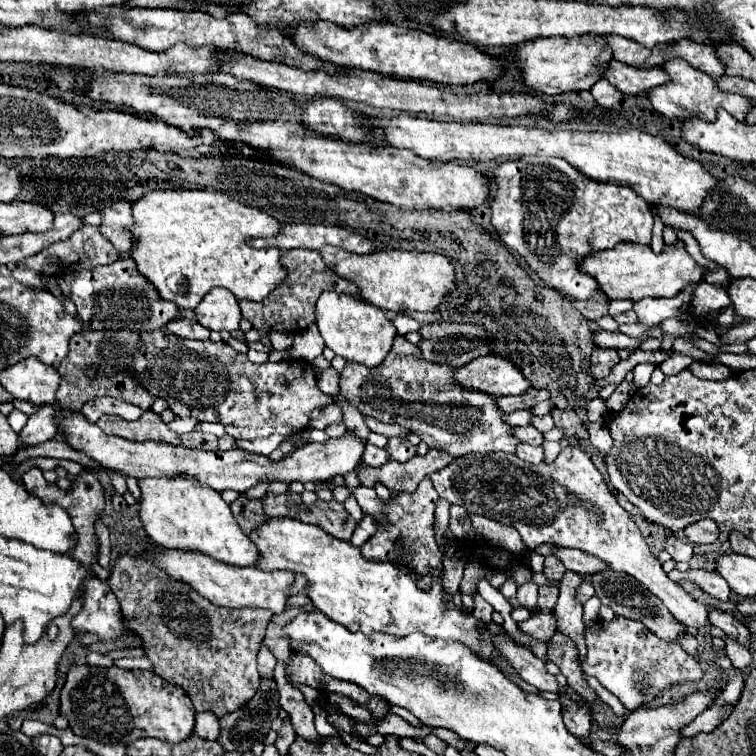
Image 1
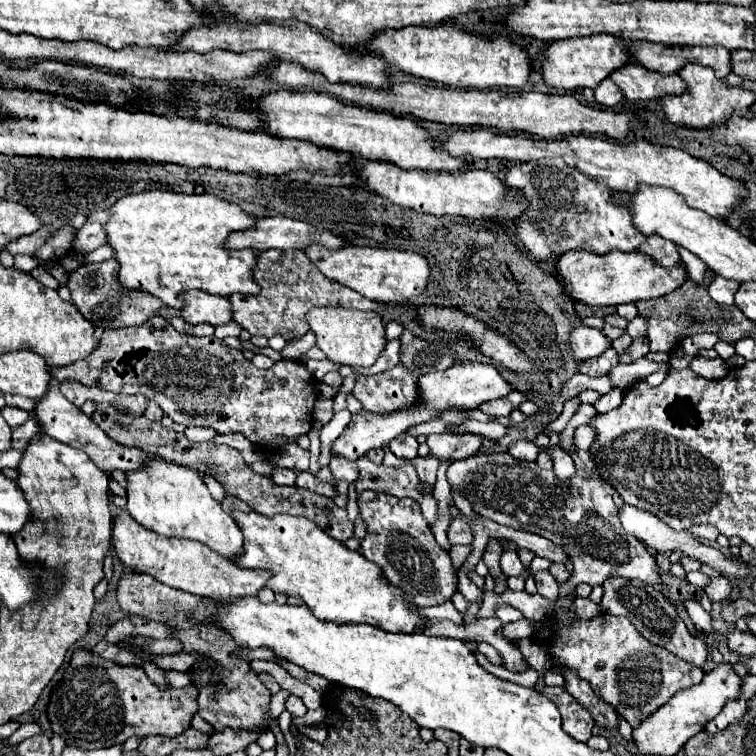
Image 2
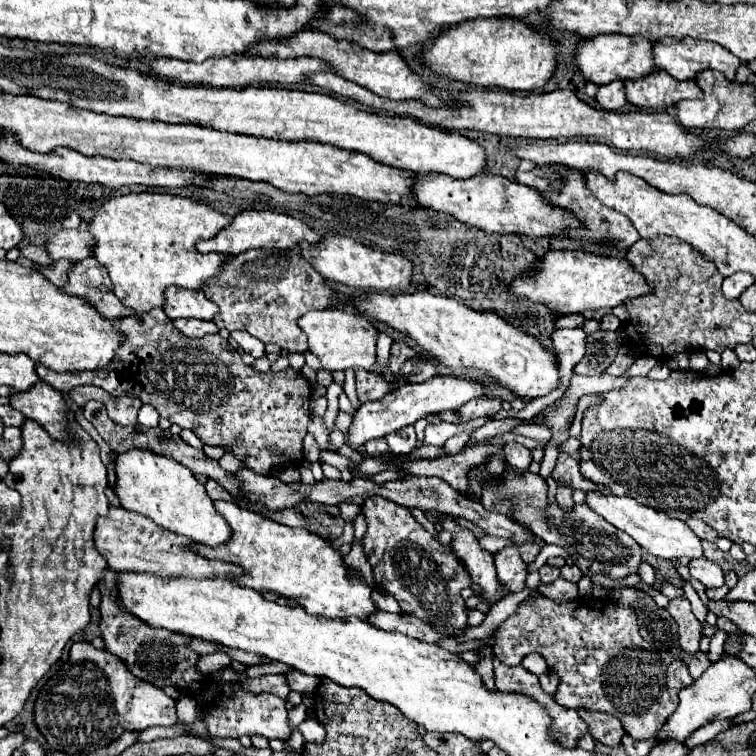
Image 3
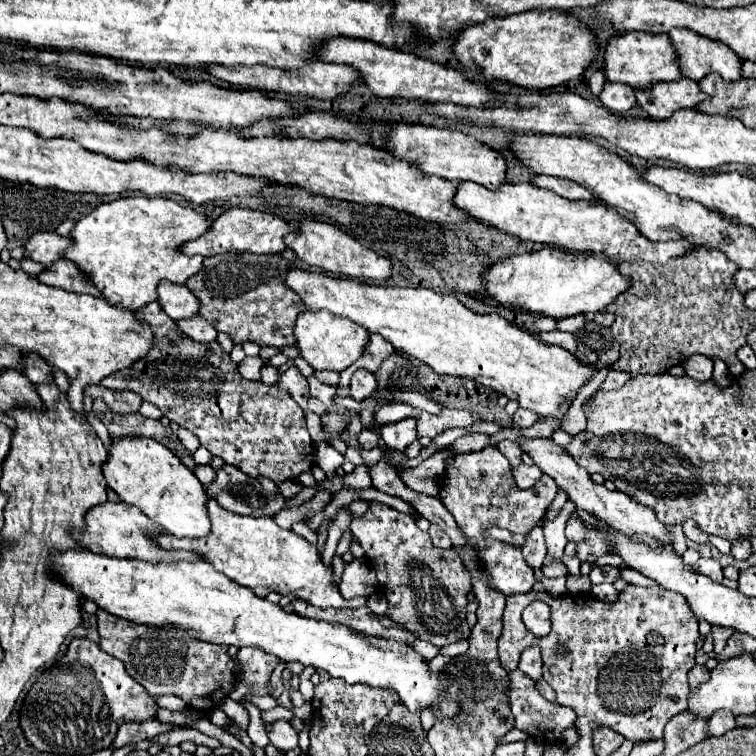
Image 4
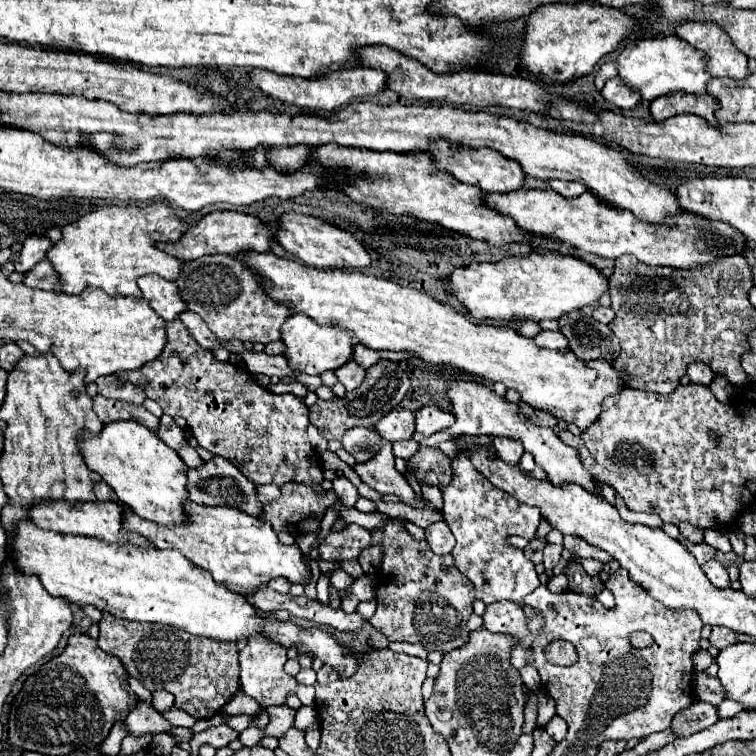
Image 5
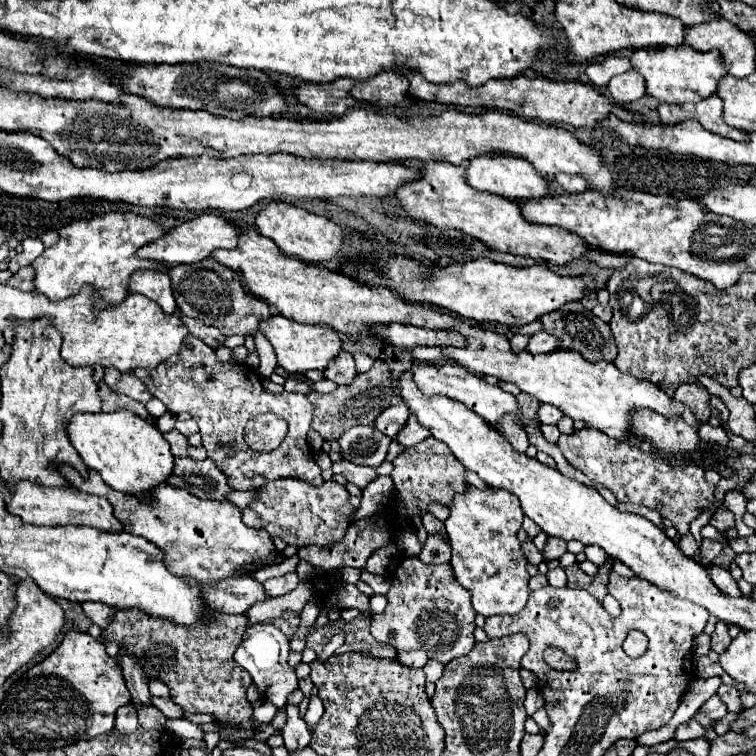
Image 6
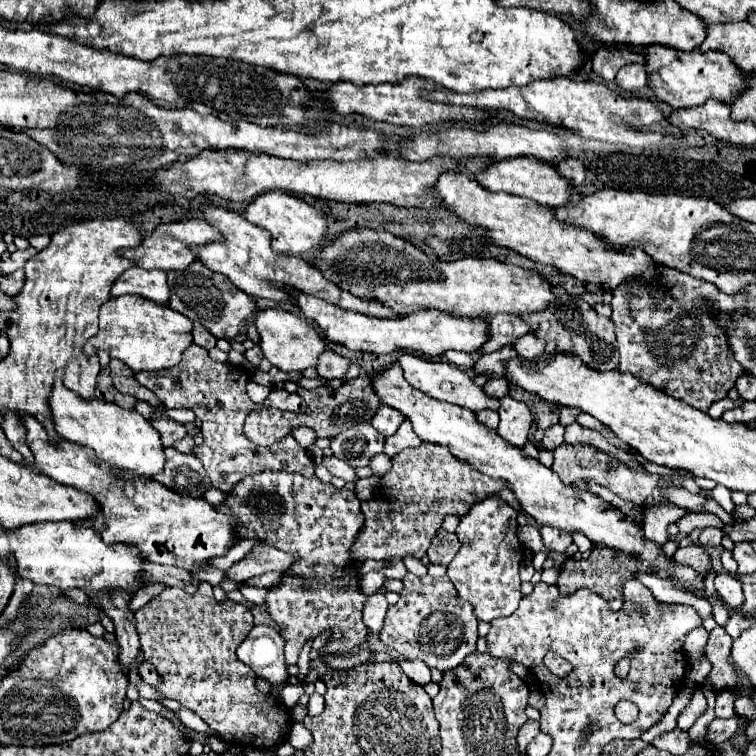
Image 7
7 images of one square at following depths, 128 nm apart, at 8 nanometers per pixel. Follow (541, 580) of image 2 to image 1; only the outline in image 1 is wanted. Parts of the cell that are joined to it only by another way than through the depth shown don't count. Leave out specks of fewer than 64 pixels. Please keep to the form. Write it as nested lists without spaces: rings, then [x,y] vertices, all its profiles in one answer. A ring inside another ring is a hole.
[[[540,586],[540,594],[538,594],[538,610],[542,612],[552,612],[558,600],[558,590],[552,586]]]

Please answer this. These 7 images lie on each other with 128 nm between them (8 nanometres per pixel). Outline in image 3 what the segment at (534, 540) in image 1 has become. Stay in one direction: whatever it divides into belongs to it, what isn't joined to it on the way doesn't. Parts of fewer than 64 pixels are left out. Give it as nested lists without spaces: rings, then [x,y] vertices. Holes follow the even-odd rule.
[[[506,464],[504,474],[498,478],[484,476],[480,480],[482,494],[480,504],[488,512],[504,514],[518,524],[526,526],[532,534],[540,536],[546,544],[556,544],[568,550],[570,558],[576,562],[576,566],[582,570],[584,576],[606,576],[612,580],[624,580],[630,574],[638,574],[638,568],[642,564],[642,548],[626,534],[620,532],[616,526],[606,522],[602,516],[598,516],[586,502],[574,504],[570,510],[564,510],[558,502],[548,502],[548,484],[540,474],[532,474],[530,470],[518,474],[512,466]]]

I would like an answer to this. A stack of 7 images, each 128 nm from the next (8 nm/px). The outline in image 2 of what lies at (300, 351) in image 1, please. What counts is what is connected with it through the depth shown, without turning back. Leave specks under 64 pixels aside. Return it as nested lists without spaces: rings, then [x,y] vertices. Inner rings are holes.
[[[310,330],[304,336],[300,336],[298,340],[288,342],[280,354],[282,354],[282,358],[288,358],[288,360],[300,360],[314,346],[314,342],[316,342],[316,338],[314,338],[314,334]]]

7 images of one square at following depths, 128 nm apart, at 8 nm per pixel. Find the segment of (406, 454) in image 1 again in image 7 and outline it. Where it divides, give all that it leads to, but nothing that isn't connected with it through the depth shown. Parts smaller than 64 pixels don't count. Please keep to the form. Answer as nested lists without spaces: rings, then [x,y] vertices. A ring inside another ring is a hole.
[[[382,404],[380,410],[376,412],[376,416],[372,418],[372,426],[374,426],[378,432],[382,432],[384,436],[392,436],[402,422],[404,422],[404,414],[388,408],[386,404]]]

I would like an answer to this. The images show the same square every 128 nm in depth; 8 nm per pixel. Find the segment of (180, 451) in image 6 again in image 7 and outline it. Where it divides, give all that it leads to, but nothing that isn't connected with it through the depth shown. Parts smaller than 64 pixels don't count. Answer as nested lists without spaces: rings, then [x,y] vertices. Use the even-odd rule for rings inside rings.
[[[158,414],[158,416],[152,416],[149,421],[152,426],[160,432],[162,444],[164,444],[166,448],[178,444],[178,442],[186,436],[186,428],[167,416],[160,416]]]

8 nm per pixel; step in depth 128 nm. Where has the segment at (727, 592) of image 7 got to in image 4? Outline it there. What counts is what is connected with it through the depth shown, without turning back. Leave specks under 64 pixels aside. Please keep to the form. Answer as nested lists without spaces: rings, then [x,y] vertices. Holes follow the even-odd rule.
[[[700,558],[692,568],[696,568],[696,572],[708,576],[710,580],[714,580],[714,582],[718,582],[718,584],[724,580],[724,576],[722,576],[722,566],[720,566],[720,562],[714,560],[714,558]]]

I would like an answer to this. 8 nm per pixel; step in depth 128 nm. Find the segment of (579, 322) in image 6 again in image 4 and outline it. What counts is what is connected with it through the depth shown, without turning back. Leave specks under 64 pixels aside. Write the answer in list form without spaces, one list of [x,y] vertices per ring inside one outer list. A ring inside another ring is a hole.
[[[588,322],[582,330],[574,332],[578,340],[578,352],[576,358],[584,366],[594,366],[596,370],[610,366],[618,360],[620,344],[616,344],[616,338],[612,336],[610,328],[604,328],[596,322]]]

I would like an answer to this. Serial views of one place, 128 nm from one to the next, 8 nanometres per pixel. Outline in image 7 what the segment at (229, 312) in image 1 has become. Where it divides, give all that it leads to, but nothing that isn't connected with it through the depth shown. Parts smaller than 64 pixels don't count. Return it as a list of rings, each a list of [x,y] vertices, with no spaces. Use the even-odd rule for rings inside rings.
[[[140,266],[128,268],[112,286],[112,296],[138,294],[156,304],[168,306],[170,288],[166,282],[166,272],[160,270],[144,270]]]

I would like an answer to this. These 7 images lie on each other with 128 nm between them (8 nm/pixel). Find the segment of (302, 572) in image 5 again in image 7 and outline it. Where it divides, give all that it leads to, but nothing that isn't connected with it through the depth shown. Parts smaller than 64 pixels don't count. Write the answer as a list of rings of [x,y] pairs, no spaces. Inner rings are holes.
[[[24,416],[24,426],[28,428],[28,446],[36,456],[36,468],[40,468],[40,472],[100,500],[104,512],[96,516],[96,520],[82,520],[80,526],[96,528],[104,542],[136,544],[150,562],[178,566],[190,572],[208,568],[212,558],[224,556],[232,546],[236,546],[236,522],[208,504],[208,500],[182,496],[154,480],[136,480],[136,484],[128,484],[128,480],[112,480],[112,476],[108,476],[108,468],[94,464],[90,450],[66,440],[60,448],[52,448],[44,426],[34,416]]]

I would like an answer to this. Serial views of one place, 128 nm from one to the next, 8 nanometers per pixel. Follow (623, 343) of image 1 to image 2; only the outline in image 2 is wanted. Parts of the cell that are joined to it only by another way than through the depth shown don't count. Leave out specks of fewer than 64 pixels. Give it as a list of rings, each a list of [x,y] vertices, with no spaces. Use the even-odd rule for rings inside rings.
[[[578,326],[576,332],[572,332],[572,350],[576,354],[576,358],[586,360],[586,358],[596,358],[600,354],[604,354],[610,346],[612,340],[608,340],[600,330],[596,328],[586,328],[586,326]]]

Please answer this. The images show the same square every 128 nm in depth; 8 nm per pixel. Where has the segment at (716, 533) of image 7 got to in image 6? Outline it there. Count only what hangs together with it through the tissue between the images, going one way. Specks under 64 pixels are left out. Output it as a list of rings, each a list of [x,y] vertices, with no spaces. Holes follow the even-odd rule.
[[[702,540],[702,546],[700,546],[700,554],[698,554],[698,560],[702,564],[712,564],[712,560],[722,552],[722,544],[720,542],[714,542],[714,540]]]

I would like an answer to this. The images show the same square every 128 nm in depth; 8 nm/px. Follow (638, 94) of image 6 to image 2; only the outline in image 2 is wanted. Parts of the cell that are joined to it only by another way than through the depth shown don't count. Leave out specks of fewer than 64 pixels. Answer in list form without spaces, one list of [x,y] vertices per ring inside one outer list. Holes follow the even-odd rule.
[[[610,78],[600,82],[600,86],[594,90],[594,96],[596,96],[596,102],[606,106],[606,108],[612,108],[612,106],[616,106],[622,100],[620,88]]]

